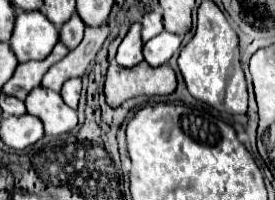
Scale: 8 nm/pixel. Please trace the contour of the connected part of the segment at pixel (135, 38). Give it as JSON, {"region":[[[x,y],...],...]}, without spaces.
{"region":[[[133,23],[129,33],[125,35],[125,39],[119,45],[117,51],[117,63],[121,67],[135,67],[143,61],[143,39],[141,39],[141,23]]]}

